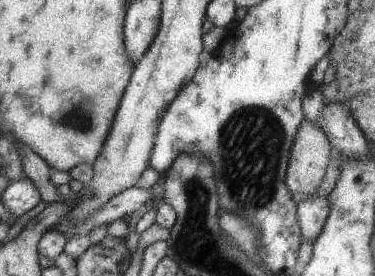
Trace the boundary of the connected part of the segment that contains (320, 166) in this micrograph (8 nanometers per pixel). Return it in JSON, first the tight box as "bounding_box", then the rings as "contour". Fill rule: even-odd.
{"bounding_box":[285,116,331,195],"contour":[[[304,116],[291,145],[285,187],[299,195],[315,194],[315,189],[325,175],[331,149],[331,143],[323,130]]]}

